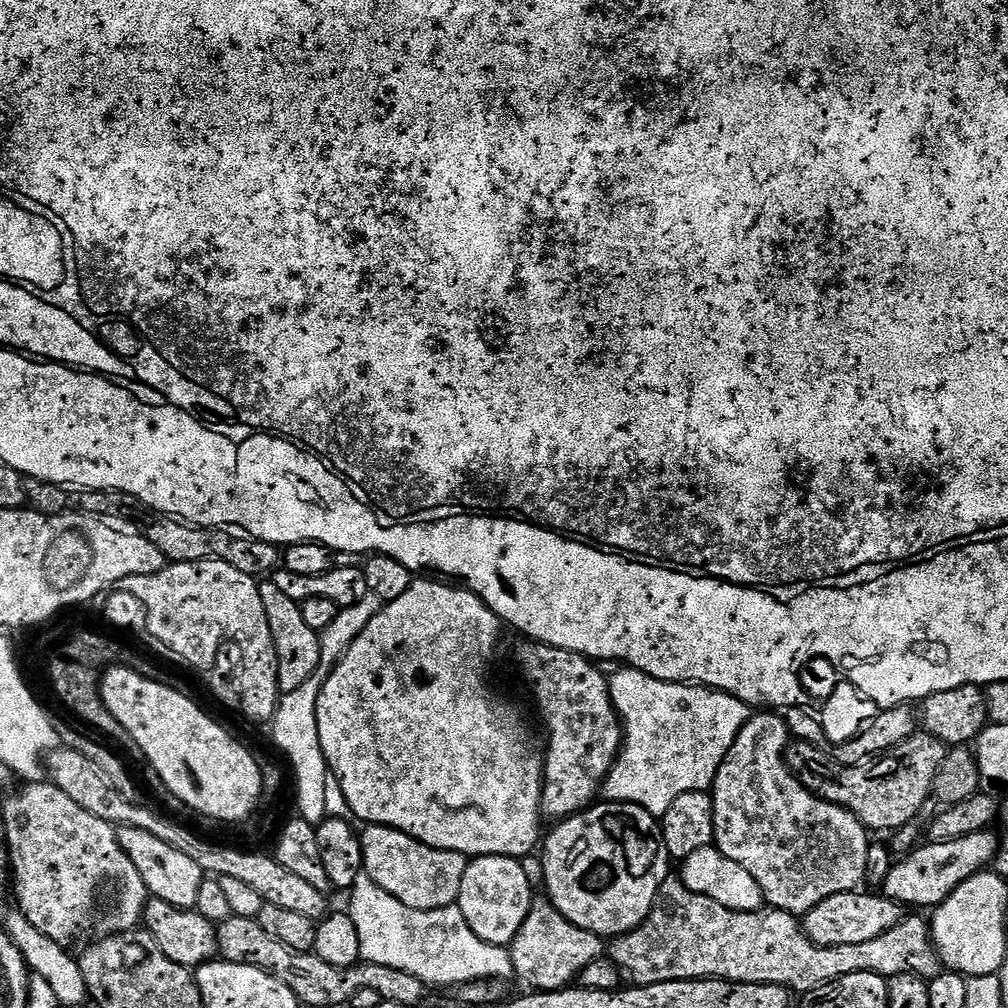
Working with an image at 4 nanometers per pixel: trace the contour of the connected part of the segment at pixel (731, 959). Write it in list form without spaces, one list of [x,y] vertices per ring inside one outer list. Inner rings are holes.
[[[670,874],[658,890],[648,917],[634,931],[611,941],[610,957],[636,986],[719,978],[730,980],[733,984],[773,984],[793,993],[807,994],[846,974],[859,972],[873,972],[885,978],[912,972],[930,981],[940,975],[942,961],[936,943],[932,940],[929,921],[920,916],[923,915],[909,915],[901,924],[894,926],[894,930],[886,930],[886,934],[878,934],[878,938],[870,938],[870,942],[858,942],[858,946],[823,948],[806,935],[801,921],[791,912],[783,912],[781,908],[771,906],[762,907],[757,912],[735,912],[722,906],[722,902],[714,902],[714,898],[691,892],[679,875]]]

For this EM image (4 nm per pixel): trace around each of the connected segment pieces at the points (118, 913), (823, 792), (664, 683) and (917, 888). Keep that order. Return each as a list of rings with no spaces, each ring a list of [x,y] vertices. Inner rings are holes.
[[[28,782],[21,792],[13,791],[4,804],[3,839],[8,842],[10,876],[16,880],[18,911],[46,938],[65,946],[73,946],[79,940],[92,942],[105,936],[120,936],[123,932],[134,932],[141,927],[144,907],[150,893],[138,866],[130,862],[130,854],[122,850],[117,829],[94,818],[78,802],[73,802],[58,786],[51,782]]]
[[[917,734],[883,756],[855,766],[839,764],[835,755],[828,753],[827,756],[824,748],[799,742],[789,745],[786,759],[802,786],[810,789],[815,796],[850,810],[865,828],[884,834],[880,832],[891,833],[913,823],[917,819],[915,816],[923,810],[924,803],[929,803],[934,778],[942,766],[945,751],[945,744],[937,736]]]
[[[631,666],[619,670],[621,672],[611,673],[608,689],[624,729],[624,743],[616,757],[616,765],[608,771],[608,778],[602,785],[602,796],[608,802],[637,804],[651,816],[662,818],[678,794],[708,792],[711,789],[718,766],[722,766],[730,746],[734,746],[742,726],[746,726],[750,708],[730,693],[718,692],[715,688],[671,684],[668,680],[647,676]]]
[[[992,830],[966,834],[962,838],[941,844],[921,843],[900,858],[905,860],[897,859],[893,863],[888,875],[884,877],[883,895],[891,896],[912,910],[934,910],[942,902],[946,902],[954,894],[954,890],[958,890],[958,886],[962,886],[971,876],[985,871],[995,861],[999,850],[999,835]]]

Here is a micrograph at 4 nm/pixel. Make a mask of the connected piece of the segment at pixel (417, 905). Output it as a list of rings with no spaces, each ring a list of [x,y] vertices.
[[[384,824],[367,825],[360,832],[360,845],[364,872],[375,884],[382,886],[386,894],[398,898],[398,902],[423,912],[455,905],[462,890],[462,874],[466,874],[469,857],[460,852],[431,848]]]

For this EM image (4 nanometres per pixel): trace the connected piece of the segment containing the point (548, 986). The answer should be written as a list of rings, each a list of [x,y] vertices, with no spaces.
[[[536,898],[522,930],[512,939],[510,951],[515,979],[529,984],[529,989],[537,992],[558,992],[575,985],[583,971],[605,955],[606,944],[598,934],[574,926],[574,922],[565,918],[551,900]]]

